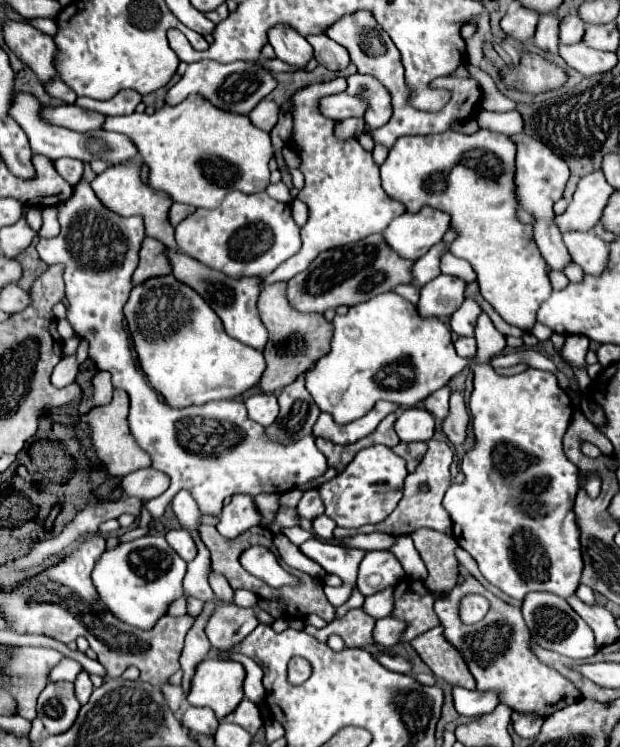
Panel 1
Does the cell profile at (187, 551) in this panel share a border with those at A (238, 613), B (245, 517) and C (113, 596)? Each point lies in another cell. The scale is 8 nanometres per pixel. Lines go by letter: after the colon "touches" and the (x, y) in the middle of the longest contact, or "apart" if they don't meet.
A: apart
B: apart
C: touches (172, 548)

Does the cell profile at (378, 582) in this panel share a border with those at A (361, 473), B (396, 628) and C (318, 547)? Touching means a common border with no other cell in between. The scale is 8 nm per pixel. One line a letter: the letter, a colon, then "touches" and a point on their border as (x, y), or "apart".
A: apart
B: apart
C: touches (358, 568)

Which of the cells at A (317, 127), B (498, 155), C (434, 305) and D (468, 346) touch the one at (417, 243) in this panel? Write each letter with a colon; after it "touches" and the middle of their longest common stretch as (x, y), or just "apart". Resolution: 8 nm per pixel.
A: touches (393, 219)
B: touches (435, 208)
C: apart
D: apart

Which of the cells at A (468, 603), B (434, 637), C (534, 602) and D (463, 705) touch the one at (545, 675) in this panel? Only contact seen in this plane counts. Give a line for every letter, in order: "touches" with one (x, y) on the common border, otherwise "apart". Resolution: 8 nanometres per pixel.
A: touches (478, 620)
B: touches (461, 654)
C: touches (525, 624)
D: touches (492, 691)

